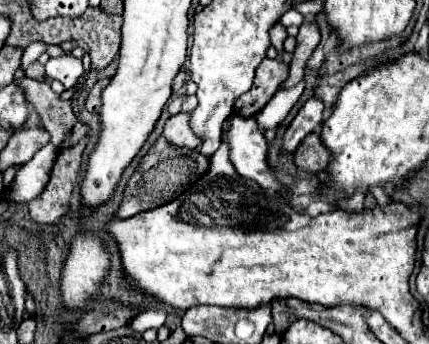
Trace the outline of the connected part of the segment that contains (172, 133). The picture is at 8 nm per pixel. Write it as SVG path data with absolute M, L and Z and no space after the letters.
M185 112L171 116L165 124L163 134L179 148L197 148L201 144L201 138L191 130L189 114L185 114Z

